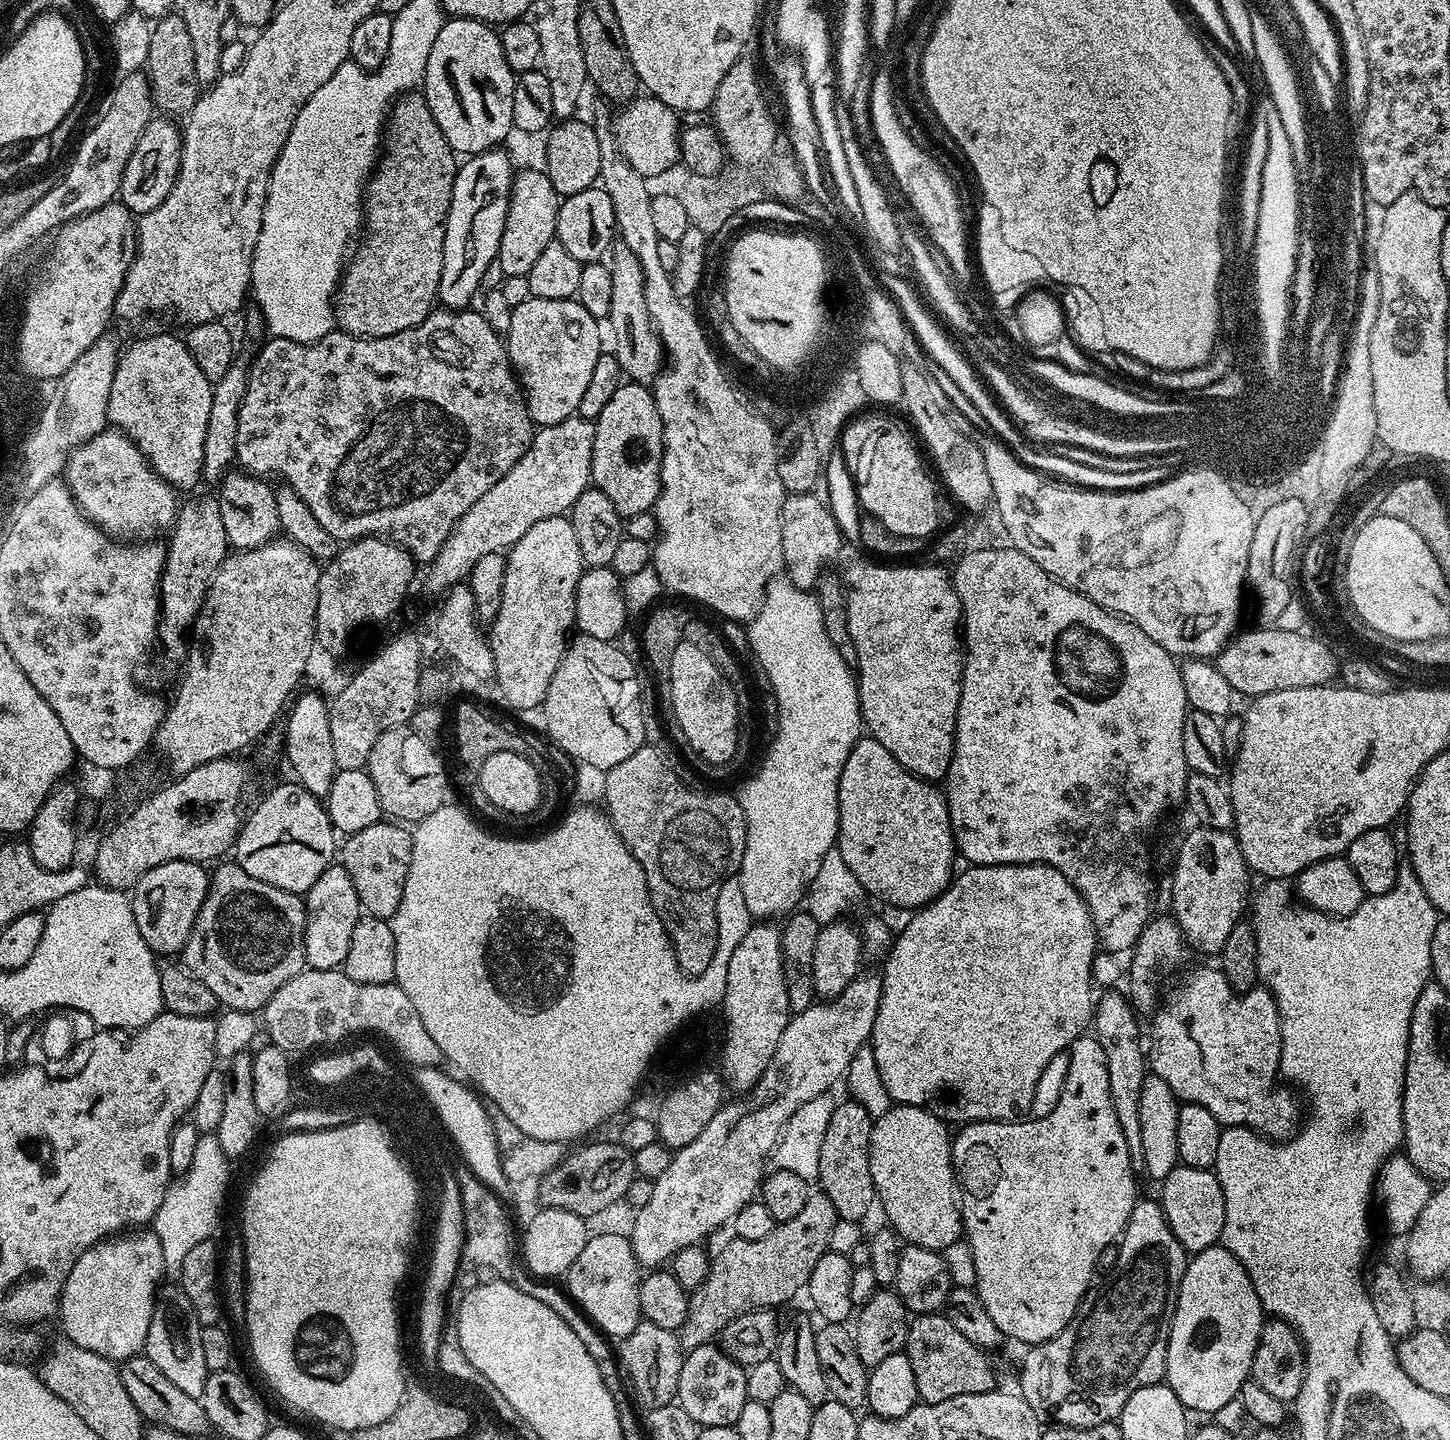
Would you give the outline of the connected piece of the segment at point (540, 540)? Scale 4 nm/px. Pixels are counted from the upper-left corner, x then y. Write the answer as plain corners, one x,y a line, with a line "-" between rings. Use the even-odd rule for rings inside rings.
567,515
534,522
534,526
530,526
530,530
526,530
526,534
507,549
502,602
498,606
496,620
490,626
490,643
496,667
494,680
500,683
501,694
516,708
539,709
543,705
550,678
554,678
554,670
558,670
558,662
570,643
570,633
576,622
576,587
585,567
582,550
578,550
578,537

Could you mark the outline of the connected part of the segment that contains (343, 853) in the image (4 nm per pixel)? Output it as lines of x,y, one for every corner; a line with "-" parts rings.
381,822
374,826
366,826
366,830
351,833
343,841
338,852
339,863
344,865
346,874
350,874
350,882
354,882
354,890
358,890
360,907
365,913
379,920
391,921
398,910
398,902
402,902
402,890
406,886
406,874
410,870
412,857
412,832
400,822

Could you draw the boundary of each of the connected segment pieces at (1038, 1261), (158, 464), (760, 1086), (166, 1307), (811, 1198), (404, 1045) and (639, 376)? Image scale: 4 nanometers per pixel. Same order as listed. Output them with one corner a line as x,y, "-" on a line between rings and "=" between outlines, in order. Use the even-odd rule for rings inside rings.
1085,1034
1072,1043
1067,1056
1068,1069
1064,1072
1064,1085
1060,1088
1060,1097
1045,1116
1040,1116
1037,1120
1020,1118
1015,1122
978,1120
974,1124
963,1125
959,1129
960,1133
955,1133
952,1142
952,1167
956,1170
958,1188
962,1193
958,1200
960,1219
964,1221
962,1236
968,1241
970,1250
974,1254
976,1271
974,1291
982,1302
982,1306
986,1306
986,1311
998,1326
998,1330
1002,1330
1005,1338
1009,1341
1021,1340
1024,1346
1041,1344
1054,1339
1071,1320
1076,1318
1077,1310
1089,1295
1088,1287
1092,1284
1092,1271
1095,1270
1100,1255
1119,1241
1126,1222
1130,1218
1130,1210
1134,1210
1138,1199
1136,1176
1132,1173
1134,1171
1132,1156
1128,1153
1126,1138
1122,1138
1122,1126
1118,1126
1118,1117
1114,1114
1114,1102
1110,1102
1110,1074
1106,1074
1106,1053
1097,1042
1095,1035
=
148,336
145,340
136,340
128,349
119,353
116,361
116,369
114,370
114,378
110,386
110,402
108,403
109,421
119,431
125,432
130,439
136,444
136,448
148,460
148,464
157,474
165,480
166,483
172,485
177,490
183,488
192,488
196,483
200,484
203,470
203,446
206,441
206,426
210,417
211,396
213,390
213,381
206,378
206,374
202,374
202,370
198,370
198,362
194,362
194,358
190,354
190,350
184,345
183,339
177,336
=
861,974
848,983
842,994
823,1002
813,1002
809,1008
795,1013
789,1019
788,1025
782,1030
782,1038
778,1038
778,1050
774,1050
770,1066
766,1066
762,1078
751,1089
749,1096
752,1097
745,1104
725,1103
718,1114
710,1118
706,1130
702,1130
702,1134
690,1142
690,1146
675,1149
669,1166
654,1182
654,1194
650,1194
650,1202
635,1209
633,1216
636,1217
632,1220
630,1239
635,1258
643,1269
657,1269
671,1261
686,1246
707,1241
707,1236
715,1228
723,1224
725,1227
738,1214
738,1210
742,1210
742,1206
757,1199
769,1167
767,1164
770,1164
770,1157
775,1153
789,1118
806,1102
825,1095
839,1080
841,1083
845,1079
856,1051
869,1043
881,998
881,977
=
175,1283
166,1284
159,1289
152,1310
150,1330
146,1334
143,1355
148,1356
150,1362
154,1362
154,1366
158,1366
158,1370
162,1370
162,1374
166,1374
166,1378
170,1378
170,1382
174,1382
174,1386
179,1386
186,1394
199,1398
202,1390
206,1390
206,1378
209,1374
206,1357
202,1350
202,1334
200,1333
202,1325
198,1322
198,1314
194,1314
194,1302
190,1302
190,1298
186,1298
184,1289
=
814,1190
809,1193
806,1205
802,1206
800,1213
788,1220
779,1221
774,1230
765,1237
757,1241
729,1239
730,1242
726,1246
713,1253
706,1278
689,1295
686,1320
676,1332
681,1348
689,1352
700,1345
711,1343
734,1318
744,1313
778,1308
778,1305
792,1299
799,1291
801,1293
808,1283
816,1262
831,1245
837,1219
830,1198
827,1198
824,1192
=
305,967
290,982
278,986
278,990
271,996
268,1003
262,1009
262,1028
268,1031
267,1039
277,1048
283,1048
289,1054
304,1052
307,1048
316,1048
319,1044
332,1044
335,1040
344,1040
355,1032
373,1032
384,1040
389,1040
396,1047
396,1052
409,1066
437,1067
442,1057
438,1042
430,1038
430,1030
422,1026
422,1018
418,1018
418,1010
414,1010
414,1002
406,998
406,990
402,990
399,984
367,984
366,982
354,982
342,970
331,968
330,970
318,970
=
620,246
611,253
610,267
612,277
607,323
612,324
612,336
616,339
614,351
620,363
620,371
636,382
655,381
665,363
666,349
660,342
660,335
656,333
656,326
652,323
652,315
646,304
642,266
629,248

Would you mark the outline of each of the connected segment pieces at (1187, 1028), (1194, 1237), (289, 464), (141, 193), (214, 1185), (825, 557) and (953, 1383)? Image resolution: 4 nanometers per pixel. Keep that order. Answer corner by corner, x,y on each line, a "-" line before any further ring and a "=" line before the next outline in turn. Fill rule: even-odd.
1212,966
1194,969
1184,985
1164,1002
1152,1016
1157,1015
1152,1020
1152,1036
1156,1041
1150,1044
1151,1075
1162,1078
1174,1090
1177,1100
1206,1106
1221,1126
1244,1126
1252,1116
1251,1131
1273,1142
1292,1139
1301,1127
1302,1112
1300,1116
1296,1109
1293,1089
1276,1085
1280,1076
1280,1015
1271,992
1263,986
1239,992
1230,986
1219,967
=
1180,1164
1170,1170
1159,1188
1160,1208
1166,1214
1166,1222
1174,1238
1178,1238
1185,1252
1195,1254
1207,1248
1215,1248
1221,1243
1222,1226
1226,1222
1226,1198
1222,1194
1222,1186
1215,1171
=
434,310
418,326
414,326
410,330
402,330
398,334
390,334
389,336
352,336
348,332
333,330
326,333
320,340
315,340
312,344
290,342
286,338
278,338
277,336
265,339
260,344
265,343
257,350
256,357
247,365
248,381
246,382
245,396
242,398
240,413
238,414
236,460
239,467
243,471
261,478
281,476
279,479
287,482
298,494
298,498
302,498
302,502
306,502
306,506
310,506
310,514
314,514
314,518
318,518
318,522
322,522
322,527
326,530
326,534
330,534
335,540
351,542
365,536
379,536
400,545
401,548
405,548
412,555
412,559
416,561
417,565
427,566
431,564
434,557
438,554
438,550
442,550
442,542
446,542
446,538
454,530
458,518
462,518
462,514
466,514
466,510
470,510
470,506
474,506
474,502
478,502
478,498
482,498
482,494
486,494
486,490
490,490
490,486
494,486
494,482
502,479
510,470
510,466
514,466
514,462
518,462
518,458
522,458
522,454
526,454
526,450
530,446
534,435
534,425
528,413
528,401
524,399
523,391
517,377
514,375
512,361
508,358
505,341
500,334
491,328
483,314
479,311
472,311
=
153,118
146,126
146,130
142,130
142,138
138,138
138,142
126,162
118,200
134,214
154,211
166,198
166,194
170,194
170,190
178,178
184,138
181,129
177,125
175,128
171,123
175,124
168,118
=
215,1134
201,1135
198,1150
194,1150
194,1162
190,1162
190,1166
183,1173
184,1180
177,1179
164,1195
162,1206
158,1206
158,1214
152,1219
150,1228
158,1234
158,1242
162,1242
162,1258
169,1273
179,1273
187,1252
193,1246
198,1246
198,1242
207,1240
213,1235
212,1231
220,1220
220,1207
224,1204
224,1195
228,1192
228,1164
229,1157
225,1156
222,1146
218,1146
=
812,492
785,495
782,506
782,554
787,579
799,588
815,589
816,581
831,565
828,563
839,554
840,544
842,537
834,514
821,497
819,500
=
920,1314
908,1325
906,1351
910,1358
910,1366
914,1366
914,1382
918,1382
920,1400
926,1404
946,1402
946,1398
958,1398
962,1394
986,1394
997,1391
996,1372
988,1361
989,1353
985,1349
974,1346
958,1326
954,1326
944,1314

